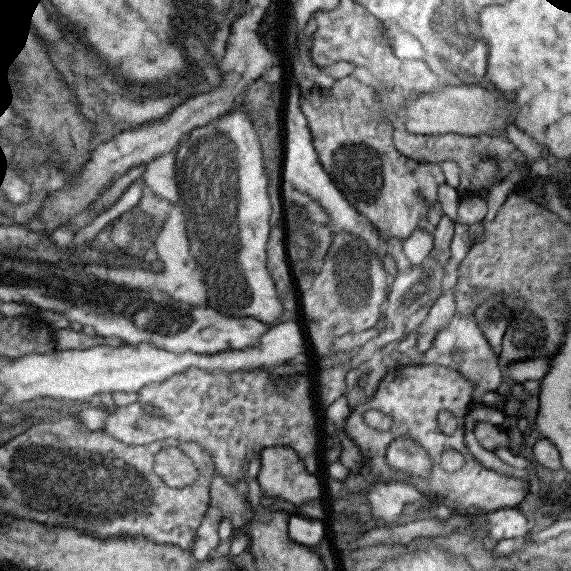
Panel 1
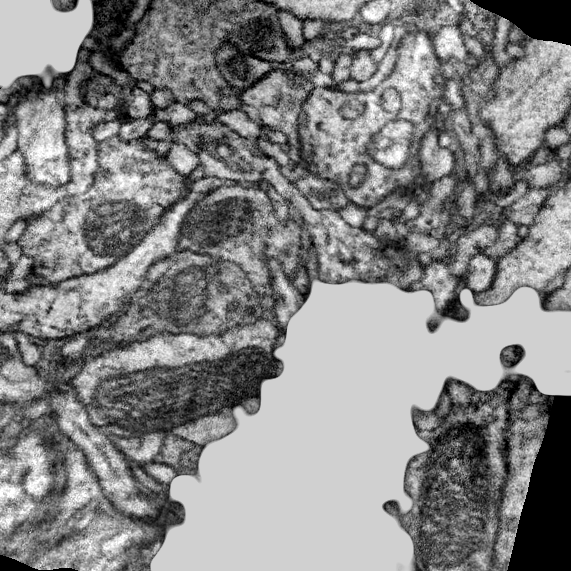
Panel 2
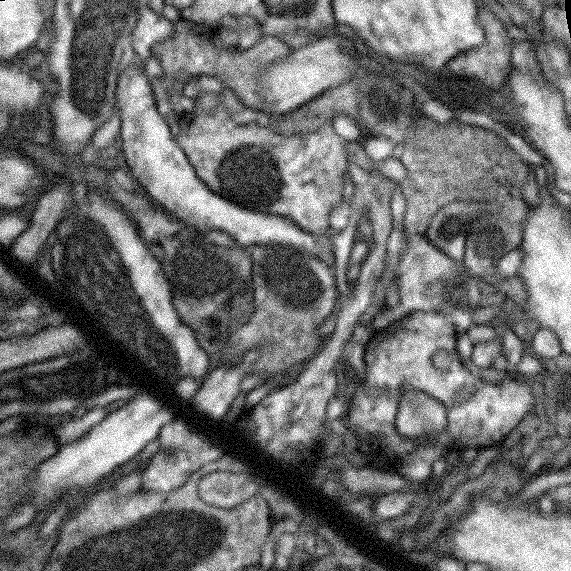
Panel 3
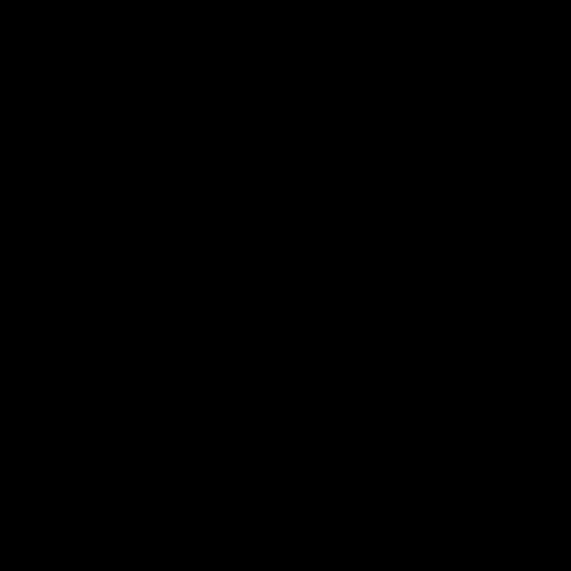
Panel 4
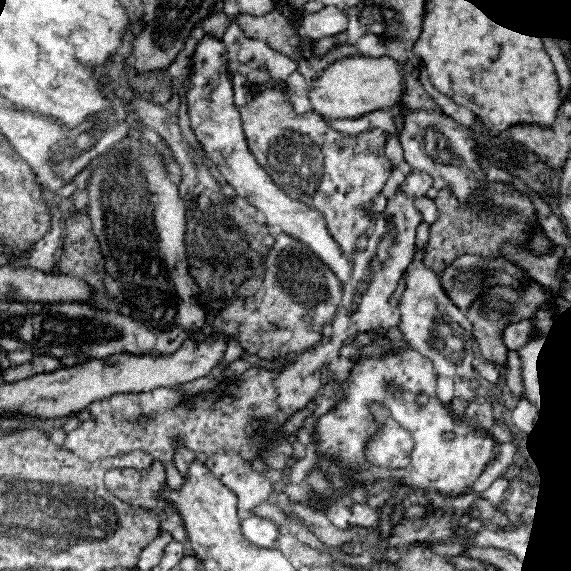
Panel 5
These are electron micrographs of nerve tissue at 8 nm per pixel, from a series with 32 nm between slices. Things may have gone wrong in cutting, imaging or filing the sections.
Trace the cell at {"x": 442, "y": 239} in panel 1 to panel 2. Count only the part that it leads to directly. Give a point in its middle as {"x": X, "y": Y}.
{"x": 160, "y": 131}

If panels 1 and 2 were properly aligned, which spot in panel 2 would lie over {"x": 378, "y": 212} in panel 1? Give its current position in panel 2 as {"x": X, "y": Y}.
{"x": 152, "y": 206}

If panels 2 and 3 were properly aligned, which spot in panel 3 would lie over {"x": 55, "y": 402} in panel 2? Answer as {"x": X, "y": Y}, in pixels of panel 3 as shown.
{"x": 66, "y": 180}

